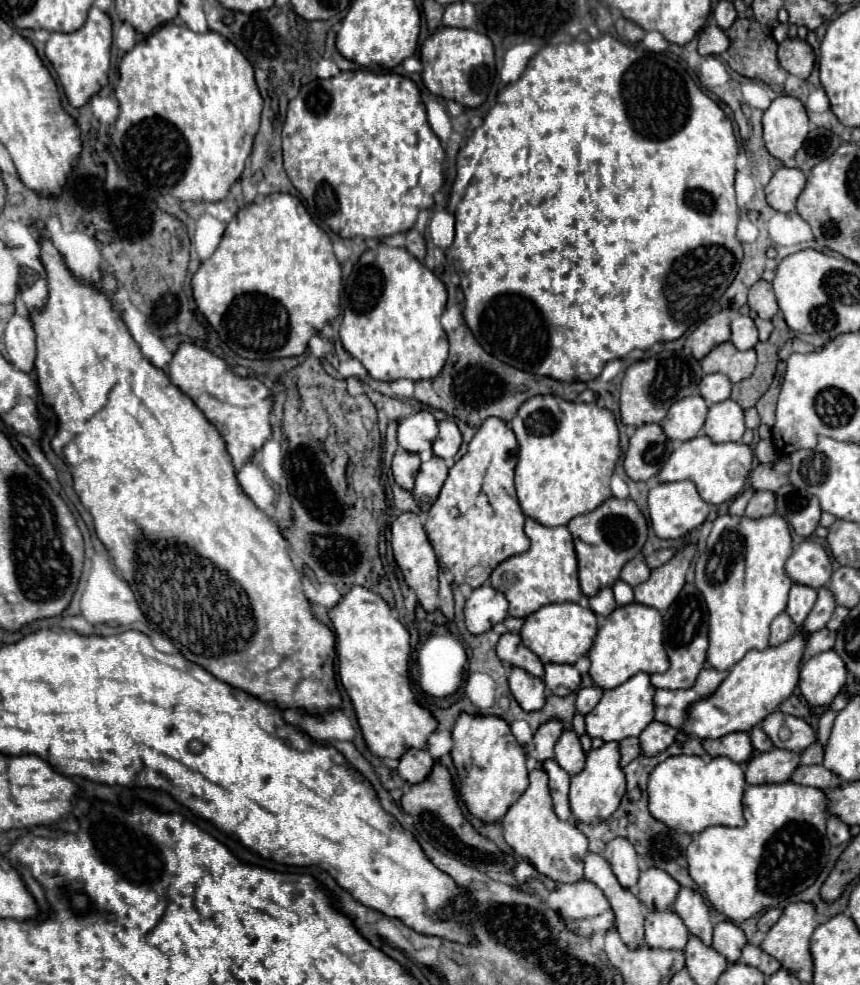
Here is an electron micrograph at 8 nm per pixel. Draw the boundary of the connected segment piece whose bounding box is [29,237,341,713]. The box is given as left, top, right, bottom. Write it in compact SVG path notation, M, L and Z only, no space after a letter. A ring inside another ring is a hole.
M45 237L39 239L39 249L41 249L41 263L45 269L47 277L47 287L49 295L43 305L43 309L33 311L29 315L31 325L35 329L37 337L37 359L35 359L35 373L37 373L37 383L41 389L43 403L53 409L57 415L57 433L51 439L53 451L67 463L71 475L73 475L73 489L79 495L81 503L89 509L93 523L95 523L95 533L107 547L113 563L117 569L135 569L131 589L139 601L139 607L143 615L147 617L149 625L159 631L161 635L169 637L171 643L181 651L183 657L189 661L201 665L207 669L211 675L215 675L221 681L227 681L231 687L243 689L249 695L265 701L265 703L275 703L277 707L297 707L307 713L317 713L325 709L339 709L341 707L341 695L335 685L335 673L333 673L333 659L335 659L335 637L331 629L327 629L323 623L319 623L309 609L309 601L303 593L301 587L301 575L295 571L287 541L281 535L279 527L275 521L265 517L255 503L241 491L237 477L235 477L235 467L231 465L231 457L225 449L225 441L217 433L217 429L207 421L207 417L201 413L201 409L181 393L179 387L175 387L169 377L153 367L147 357L141 353L139 345L133 341L121 311L113 305L113 295L119 289L119 281L111 271L101 269L101 279L99 285L87 285L81 279L77 279L65 265L61 253L53 247L53 243Z

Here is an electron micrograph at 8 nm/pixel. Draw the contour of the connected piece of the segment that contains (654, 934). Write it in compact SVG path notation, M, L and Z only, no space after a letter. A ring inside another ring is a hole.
M653 911L645 917L645 945L651 949L685 949L689 931L673 911Z

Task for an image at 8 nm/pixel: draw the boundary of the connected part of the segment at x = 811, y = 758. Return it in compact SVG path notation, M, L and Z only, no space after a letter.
M815 741L811 747L807 747L803 753L801 753L801 763L803 765L817 765L823 761L823 747L819 741Z

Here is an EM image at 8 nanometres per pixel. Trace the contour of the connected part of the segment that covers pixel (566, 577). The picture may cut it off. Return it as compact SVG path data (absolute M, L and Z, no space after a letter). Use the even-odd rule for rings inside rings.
M533 519L525 521L525 533L531 539L531 549L521 555L505 559L493 573L491 585L501 591L509 601L509 615L525 619L549 603L577 603L581 599L581 587L577 579L577 555L573 549L573 537L567 527L545 527Z

